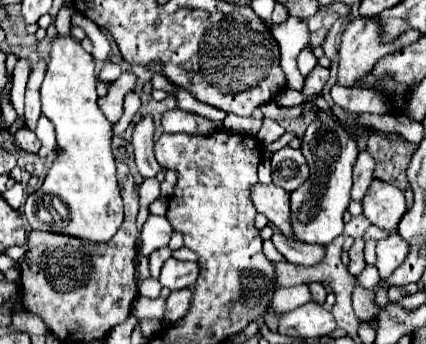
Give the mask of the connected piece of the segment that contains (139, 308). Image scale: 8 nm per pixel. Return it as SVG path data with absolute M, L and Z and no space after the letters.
M138 296L134 300L134 306L132 306L132 314L136 318L160 318L162 320L164 312L166 312L166 300L164 298L150 300L150 298Z

